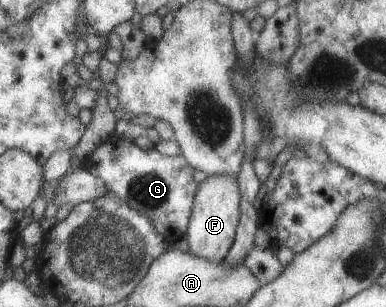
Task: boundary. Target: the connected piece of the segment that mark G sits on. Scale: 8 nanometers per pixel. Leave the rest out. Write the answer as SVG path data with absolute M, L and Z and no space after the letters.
M115 135L95 148L84 167L94 176L102 178L109 192L153 221L157 231L172 246L183 244L198 188L192 176L194 168L184 155L163 155L156 146L144 150L136 146L135 141Z

